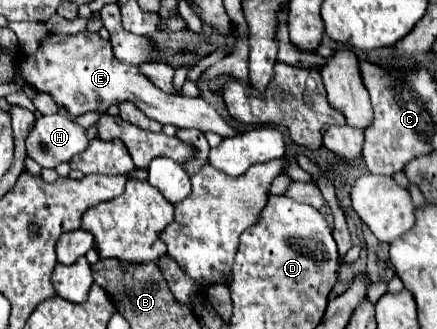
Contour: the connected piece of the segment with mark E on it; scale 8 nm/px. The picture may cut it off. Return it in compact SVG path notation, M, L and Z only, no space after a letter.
M82 31L78 35L48 35L40 43L36 55L18 55L18 67L22 69L28 85L36 87L38 91L50 93L58 107L68 111L72 117L84 115L88 111L106 113L110 105L116 105L120 101L132 101L150 119L156 119L162 125L174 125L178 129L194 127L202 133L218 133L220 137L238 135L238 131L230 127L228 121L206 99L168 95L156 89L134 65L118 63L112 53L110 41L104 41L98 33Z

